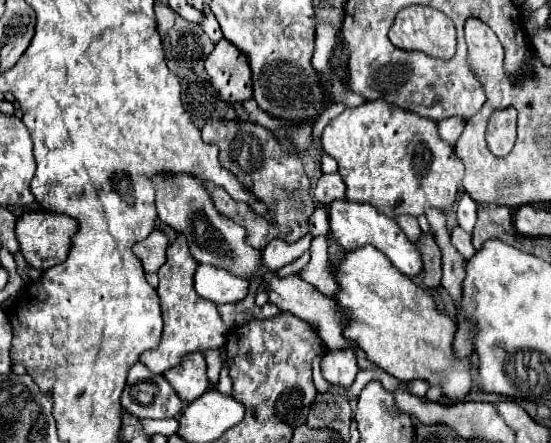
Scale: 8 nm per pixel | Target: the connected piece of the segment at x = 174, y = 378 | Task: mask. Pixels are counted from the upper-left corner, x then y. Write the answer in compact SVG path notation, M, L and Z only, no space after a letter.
M193 353L191 357L185 357L183 365L177 365L175 369L169 369L163 375L167 377L171 387L177 391L177 395L183 401L195 401L209 389L207 365L201 353Z

